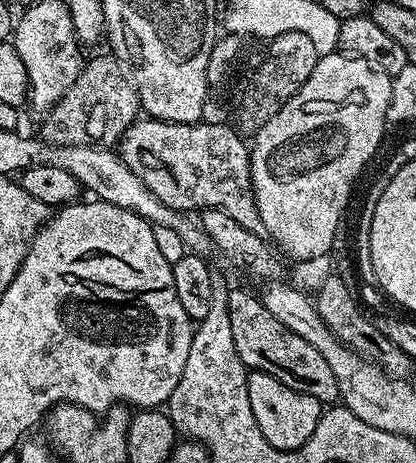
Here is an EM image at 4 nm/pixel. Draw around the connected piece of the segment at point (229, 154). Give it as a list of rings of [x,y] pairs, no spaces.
[[[149,117],[139,118],[120,140],[124,165],[128,165],[148,190],[156,193],[156,197],[172,209],[198,213],[215,207],[244,225],[244,229],[261,232],[247,140],[245,143],[242,140],[245,138],[233,126],[206,122],[169,123]]]

